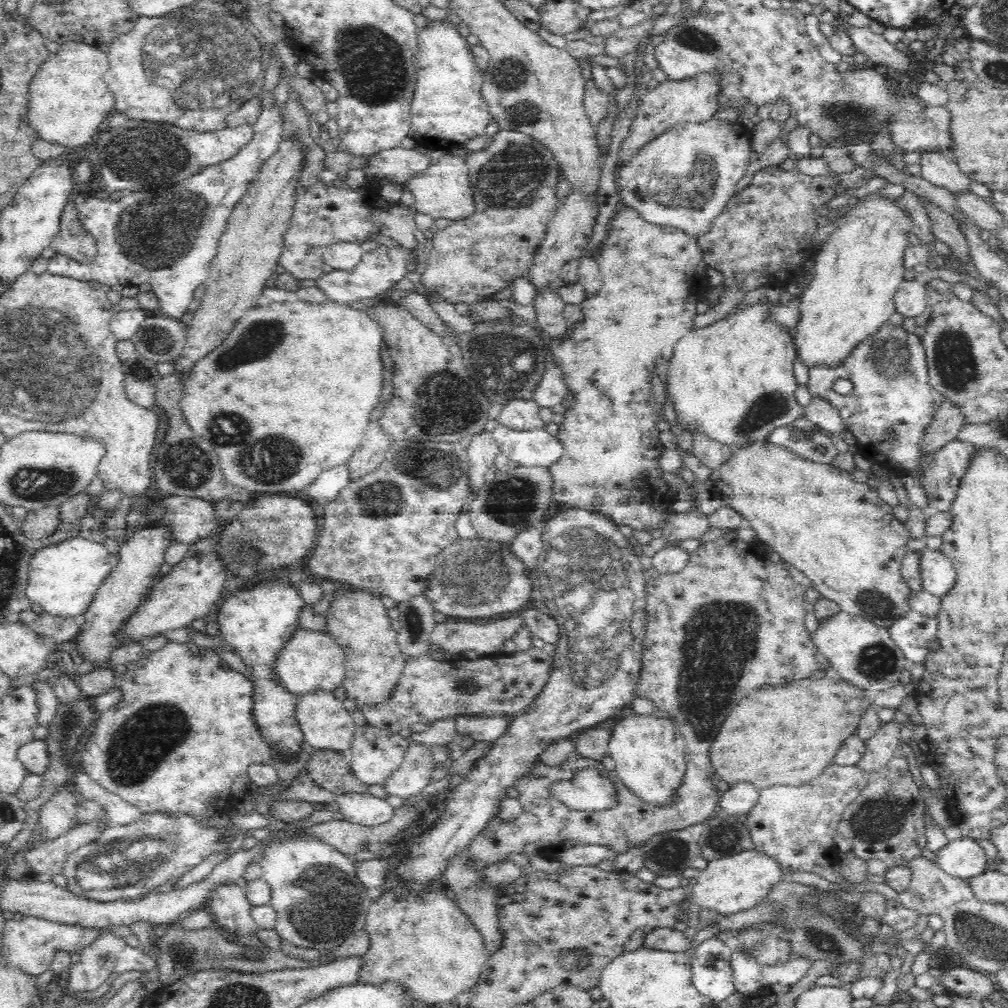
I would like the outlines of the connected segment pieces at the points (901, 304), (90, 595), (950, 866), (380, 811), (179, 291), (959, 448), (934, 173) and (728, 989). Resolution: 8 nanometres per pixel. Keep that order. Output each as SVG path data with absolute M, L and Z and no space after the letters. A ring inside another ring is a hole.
M915 279L904 280L894 296L896 312L905 318L915 318L922 316L927 310L927 299L925 286Z
M80 535L66 538L63 542L42 548L34 554L26 594L46 613L57 617L80 616L88 610L112 569L109 552L103 544L90 542Z
M971 837L949 842L938 854L939 867L948 875L960 879L972 879L986 870L986 852Z
M346 793L337 796L337 805L347 822L364 827L389 824L396 816L396 810L388 800L367 793Z
M273 88L261 90L260 114L253 124L255 130L252 142L242 147L240 152L218 164L212 164L200 172L179 180L176 184L161 190L125 193L119 200L102 198L87 192L74 196L79 217L86 230L96 238L96 255L90 261L80 262L63 252L56 252L48 260L48 272L75 280L97 280L102 285L141 285L149 283L160 300L159 315L180 322L189 312L188 307L195 299L196 288L207 282L211 262L216 257L219 240L224 234L234 207L248 194L250 187L258 180L262 167L279 151L285 140L285 107L276 104Z
M955 440L944 445L922 472L929 511L948 510L956 498L962 474L966 472L974 445Z
M926 153L920 163L921 176L932 185L940 186L955 195L972 193L972 179L962 172L959 164L952 158L946 158L942 153Z
M714 936L699 943L692 954L692 982L705 997L719 1003L734 993L730 955L725 937Z

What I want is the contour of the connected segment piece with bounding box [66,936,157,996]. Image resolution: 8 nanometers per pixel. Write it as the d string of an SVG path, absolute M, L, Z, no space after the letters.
M103 936L96 940L89 949L81 952L80 960L70 966L68 986L66 986L67 994L69 996L69 994L96 990L106 982L112 972L123 973L138 970L138 972L149 973L156 968L156 957L149 956L145 949L130 947L123 938Z

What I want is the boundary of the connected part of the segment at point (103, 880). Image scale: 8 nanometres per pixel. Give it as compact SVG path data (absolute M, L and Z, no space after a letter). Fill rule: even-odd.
M149 814L132 826L114 826L107 828L97 841L92 844L80 846L76 852L70 853L60 870L66 879L63 890L70 892L79 898L88 899L94 903L111 903L117 900L134 901L142 899L148 894L172 892L171 883L173 877L182 877L188 870L200 864L211 853L216 853L218 847L214 847L214 840L222 834L222 830L206 829L204 822L195 822L192 818L182 816L161 816L161 814Z

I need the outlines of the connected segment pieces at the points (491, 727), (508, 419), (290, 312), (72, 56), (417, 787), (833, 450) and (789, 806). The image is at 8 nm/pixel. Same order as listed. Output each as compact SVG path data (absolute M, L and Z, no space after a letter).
M482 712L482 714L462 714L455 717L456 732L468 734L476 741L500 739L508 730L512 719L507 712Z
M514 398L504 405L498 420L500 424L514 430L542 429L545 422L539 415L540 408L533 399Z
M290 299L282 303L271 302L263 308L252 308L240 320L240 324L236 324L230 338L218 350L212 351L206 358L199 360L193 371L186 377L181 401L184 419L190 428L216 451L226 480L235 487L249 491L253 496L262 493L283 494L304 490L320 476L320 472L332 466L348 463L358 444L362 442L365 428L370 424L368 416L378 404L378 396L382 392L382 380L384 380L382 362L386 357L386 354L382 353L384 343L380 326L366 312L363 304L361 309L358 309L330 300L310 303Z
M78 40L68 41L61 45L58 52L51 54L48 62L34 76L29 86L31 99L27 117L30 118L31 127L37 130L38 136L42 140L66 148L78 148L78 146L88 144L94 135L103 130L104 123L102 122L114 110L114 96L103 79L104 73L110 70L110 60L106 54L106 49L96 45L90 46L90 44L78 42Z
M423 744L412 745L406 752L403 764L382 785L387 796L406 800L430 784L434 768L427 748Z
M804 419L785 427L777 428L769 436L774 444L783 444L790 450L808 460L830 464L842 452L825 432L812 428L810 421Z
M832 764L820 778L810 780L803 786L774 786L762 790L756 806L742 818L754 843L754 851L774 859L783 876L793 873L818 874L829 884L842 884L840 851L836 847L837 827L847 807L860 795L869 779L871 774L857 765Z

